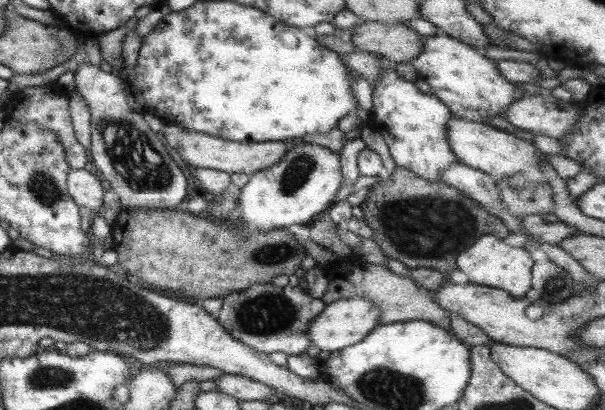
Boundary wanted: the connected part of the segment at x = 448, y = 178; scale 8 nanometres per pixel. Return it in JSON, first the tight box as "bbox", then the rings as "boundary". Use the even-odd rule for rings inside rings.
{"bbox":[439,162,529,248],"boundary":[[[456,162],[439,173],[439,177],[441,182],[457,189],[491,215],[503,219],[509,225],[510,231],[510,235],[503,238],[503,241],[520,248],[527,243],[529,236],[521,236],[521,217],[511,215],[507,211],[507,205],[500,201],[495,183],[487,174]]]}

